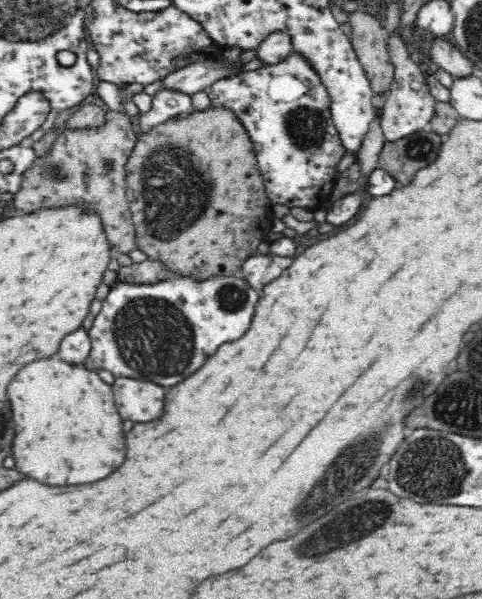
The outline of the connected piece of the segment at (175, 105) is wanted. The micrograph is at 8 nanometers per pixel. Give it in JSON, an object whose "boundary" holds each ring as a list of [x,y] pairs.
{"boundary":[[[161,87],[152,96],[152,107],[147,112],[141,112],[140,132],[147,132],[156,124],[190,112],[193,109],[190,96],[178,90]]]}

